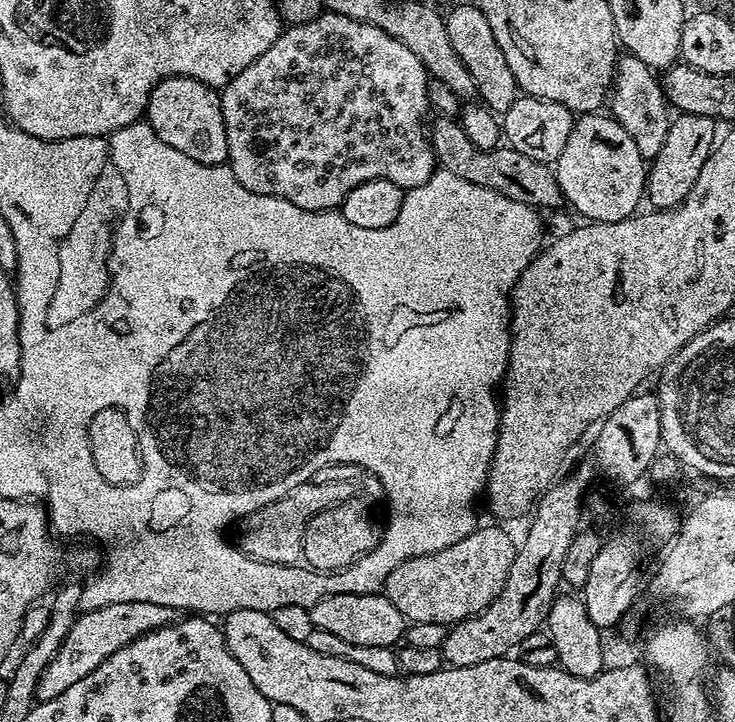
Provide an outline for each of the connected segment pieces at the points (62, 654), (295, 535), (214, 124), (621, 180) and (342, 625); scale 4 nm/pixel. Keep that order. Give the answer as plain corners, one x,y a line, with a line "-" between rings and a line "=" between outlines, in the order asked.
114,602
98,610
80,612
74,626
70,626
70,634
66,634
66,642
62,642
58,654
50,658
50,666
42,670
42,678
36,687
37,701
58,698
58,694
74,686
74,682
82,682
90,670
98,670
114,650
122,650
122,646
134,642
139,636
173,623
177,616
177,609
158,602
=
348,480
326,482
325,485
309,482
294,486
288,492
284,492
282,498
244,517
239,525
240,551
267,564
296,564
301,559
304,528
310,522
310,518
314,518
314,514
322,514
322,510
333,508
335,504
351,500
358,492
354,485
352,480
=
171,76
154,90
148,99
146,123
156,139
174,146
174,150
201,164
223,164
228,159
226,126
220,109
220,92
189,76
=
584,114
577,119
566,147
557,158
554,171
567,207
572,207
585,221
605,224
618,222
633,215
641,207
646,196
646,162
634,146
634,138
622,130
622,126
610,114
=
379,592
374,594
330,594
309,608
314,628
335,634
354,646
386,646
395,649
404,640
406,621
403,614
390,602
390,598

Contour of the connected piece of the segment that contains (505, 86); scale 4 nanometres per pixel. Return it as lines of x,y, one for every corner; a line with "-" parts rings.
474,2
460,4
452,8
444,16
446,34
450,34
450,42
462,58
466,70
470,70
470,78
476,83
476,96
484,107
492,109
497,114
510,110
518,95
516,79
510,74
510,65
506,62
506,54
502,54
502,46
494,42
494,30
490,30
490,22
486,22
486,14
478,10

